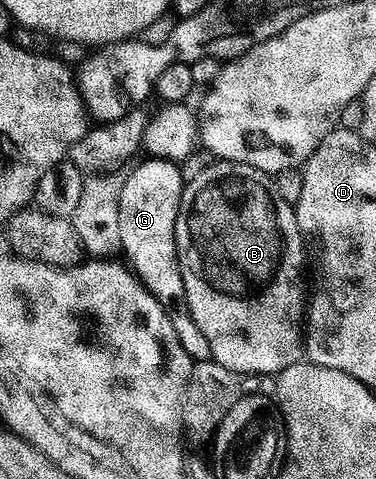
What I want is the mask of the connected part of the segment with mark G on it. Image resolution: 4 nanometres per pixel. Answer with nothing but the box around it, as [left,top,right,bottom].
[118,157,186,320]

